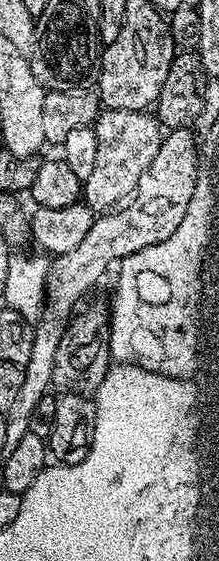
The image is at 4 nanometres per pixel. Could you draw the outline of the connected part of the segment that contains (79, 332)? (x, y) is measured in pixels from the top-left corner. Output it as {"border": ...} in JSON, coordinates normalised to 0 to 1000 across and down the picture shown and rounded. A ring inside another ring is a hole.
{"border":[[[479,540],[438,544],[416,556],[370,556],[352,558],[356,570],[347,563],[306,576],[274,602],[274,617],[256,617],[237,684],[251,693],[269,692],[260,697],[283,702],[324,699],[352,706],[425,708],[511,654],[502,572]]]}

